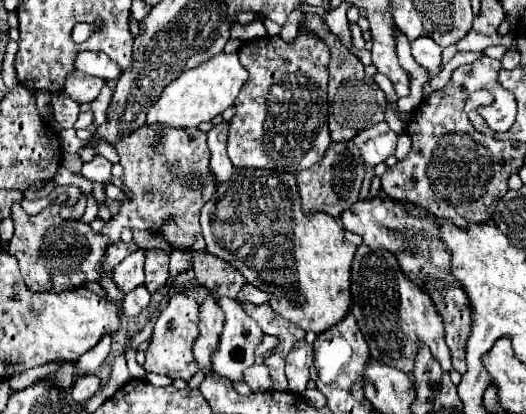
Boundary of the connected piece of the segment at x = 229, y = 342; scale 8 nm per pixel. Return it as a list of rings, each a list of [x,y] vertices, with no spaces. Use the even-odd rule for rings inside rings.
[[[219,298],[219,306],[225,312],[225,328],[221,332],[219,346],[211,358],[211,370],[223,378],[229,378],[231,382],[243,382],[243,372],[245,368],[255,364],[255,348],[263,340],[263,330],[259,324],[245,314],[239,302],[229,300],[229,298]]]

